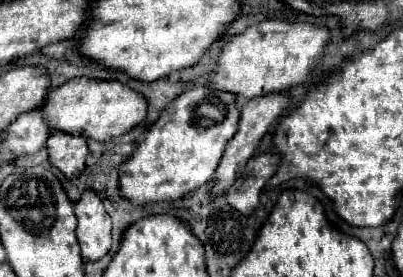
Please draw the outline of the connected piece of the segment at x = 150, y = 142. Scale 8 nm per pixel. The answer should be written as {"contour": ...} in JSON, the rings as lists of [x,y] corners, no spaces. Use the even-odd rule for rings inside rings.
{"contour":[[[207,85],[185,87],[185,91],[167,105],[147,133],[147,139],[135,147],[131,159],[121,165],[121,195],[135,205],[173,201],[211,181],[221,163],[225,145],[237,133],[239,113],[233,93],[217,91]]]}

